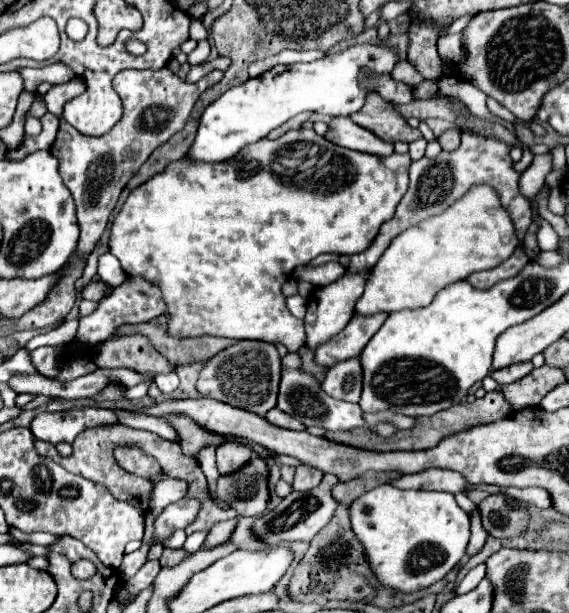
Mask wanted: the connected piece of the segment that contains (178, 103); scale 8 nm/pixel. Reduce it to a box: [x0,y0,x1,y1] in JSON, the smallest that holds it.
[44,66,222,262]

